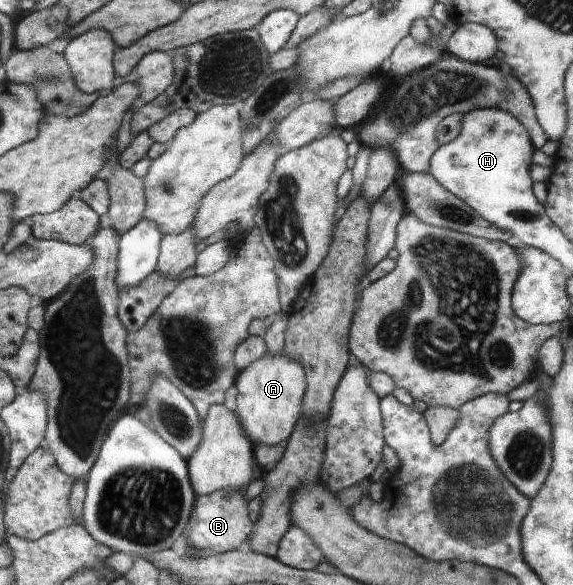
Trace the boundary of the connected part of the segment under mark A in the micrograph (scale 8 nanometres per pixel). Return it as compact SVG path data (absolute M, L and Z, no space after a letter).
M265 353L253 361L237 377L237 407L235 415L240 419L245 435L253 439L255 446L279 446L287 442L296 431L303 417L304 395L307 393L307 373L301 363L293 363L285 355Z

